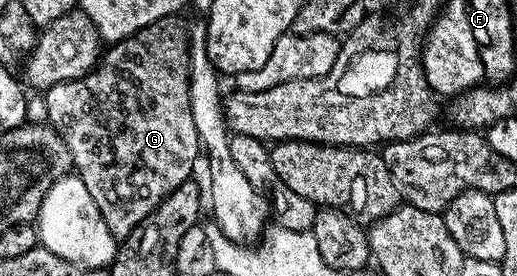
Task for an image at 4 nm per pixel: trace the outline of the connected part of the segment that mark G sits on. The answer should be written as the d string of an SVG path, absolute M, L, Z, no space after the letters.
M176 16L154 20L154 24L109 45L89 74L73 82L54 84L43 95L47 121L64 138L75 173L82 184L86 184L90 196L94 196L94 204L98 204L106 228L110 228L117 240L123 240L142 219L150 216L156 205L170 196L178 184L193 177L196 157L202 154L188 95L190 34L180 20Z

